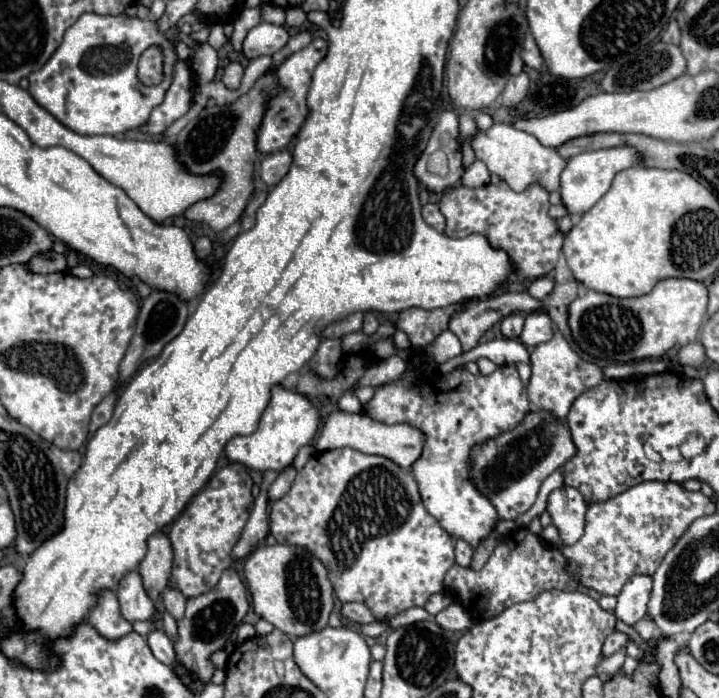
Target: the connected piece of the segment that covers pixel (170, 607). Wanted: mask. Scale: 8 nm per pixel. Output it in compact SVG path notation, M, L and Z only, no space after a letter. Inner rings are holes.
M166 588L166 590L164 590L164 606L166 606L166 612L168 612L174 620L182 620L182 618L184 618L186 598L184 598L178 590Z

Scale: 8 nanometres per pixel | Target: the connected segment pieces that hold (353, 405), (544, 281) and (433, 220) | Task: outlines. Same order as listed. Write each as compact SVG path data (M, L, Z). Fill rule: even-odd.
M346 392L346 394L340 396L340 410L344 410L344 412L362 412L362 406L360 406L354 392Z
M536 278L536 280L530 284L530 288L528 288L530 296L536 298L536 300L542 300L542 298L548 296L552 290L554 290L554 282L552 282L550 278Z
M426 204L426 206L422 208L422 218L426 220L426 224L430 224L432 228L436 228L438 232L444 232L444 228L446 228L446 218L442 216L438 204Z

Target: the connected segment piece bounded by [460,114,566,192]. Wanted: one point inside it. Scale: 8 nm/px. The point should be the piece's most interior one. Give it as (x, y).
(518, 158)

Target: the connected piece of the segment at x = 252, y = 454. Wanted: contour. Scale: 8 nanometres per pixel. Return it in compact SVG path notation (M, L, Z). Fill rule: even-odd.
M276 384L272 388L272 400L262 414L256 432L248 436L234 436L226 444L226 456L232 462L240 462L252 470L282 472L292 464L296 452L302 446L310 444L310 440L320 428L320 422L322 422L322 408L318 404L314 404L310 398L304 398L304 394L296 390L288 390Z

